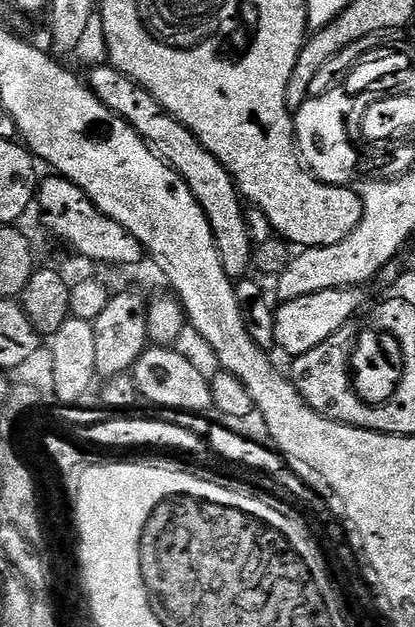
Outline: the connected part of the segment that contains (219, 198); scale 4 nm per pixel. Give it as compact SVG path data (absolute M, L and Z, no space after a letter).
M108 63L90 68L88 73L89 90L115 116L122 117L149 144L149 148L189 184L195 199L207 215L207 223L211 223L213 238L227 275L231 279L244 278L248 274L245 272L251 269L251 242L247 213L244 208L241 210L243 201L233 176L223 167L223 163L219 163L219 159L215 159L215 155L211 155L211 151L207 151L207 147L203 147L203 143L199 143L197 136L183 123L179 123L179 119L172 117L142 85Z

